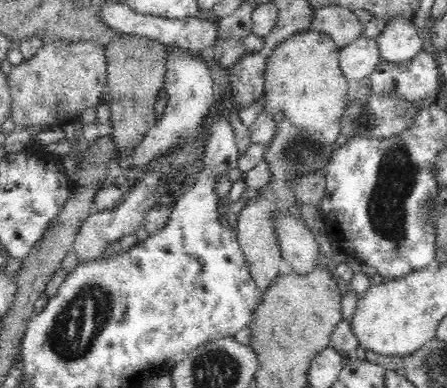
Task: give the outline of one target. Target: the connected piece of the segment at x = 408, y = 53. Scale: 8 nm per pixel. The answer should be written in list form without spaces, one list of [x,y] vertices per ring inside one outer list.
[[[393,16],[387,20],[385,29],[376,37],[383,60],[403,64],[424,51],[423,37],[412,19]]]

